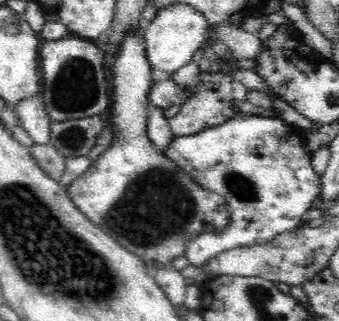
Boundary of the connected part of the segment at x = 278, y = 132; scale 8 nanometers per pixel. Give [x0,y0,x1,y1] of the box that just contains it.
[163,111,322,267]

